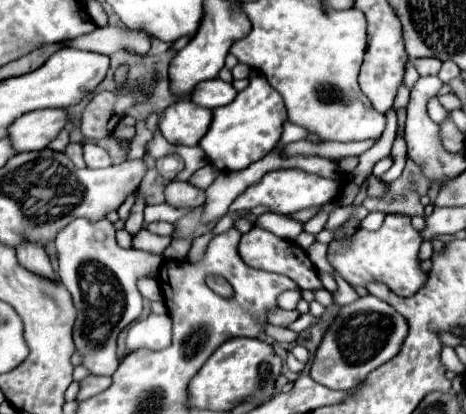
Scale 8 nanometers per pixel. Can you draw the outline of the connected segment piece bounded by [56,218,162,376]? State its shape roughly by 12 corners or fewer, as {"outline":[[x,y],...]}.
{"outline":[[110,220],[56,234],[92,374],[118,368],[116,338],[142,314],[136,280],[162,256],[120,248]]}

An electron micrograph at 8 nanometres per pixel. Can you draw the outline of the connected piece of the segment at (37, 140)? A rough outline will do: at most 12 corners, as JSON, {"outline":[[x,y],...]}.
{"outline":[[66,110],[22,114],[8,138],[18,152],[44,150],[66,126]]}

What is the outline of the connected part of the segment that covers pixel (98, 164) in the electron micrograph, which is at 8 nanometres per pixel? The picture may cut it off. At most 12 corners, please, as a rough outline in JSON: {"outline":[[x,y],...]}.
{"outline":[[84,142],[88,168],[108,168],[110,156],[104,148]]}

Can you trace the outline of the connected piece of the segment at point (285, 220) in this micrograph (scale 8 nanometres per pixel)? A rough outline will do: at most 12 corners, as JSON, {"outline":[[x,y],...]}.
{"outline":[[274,212],[258,216],[256,226],[284,240],[296,240],[302,222]]}

